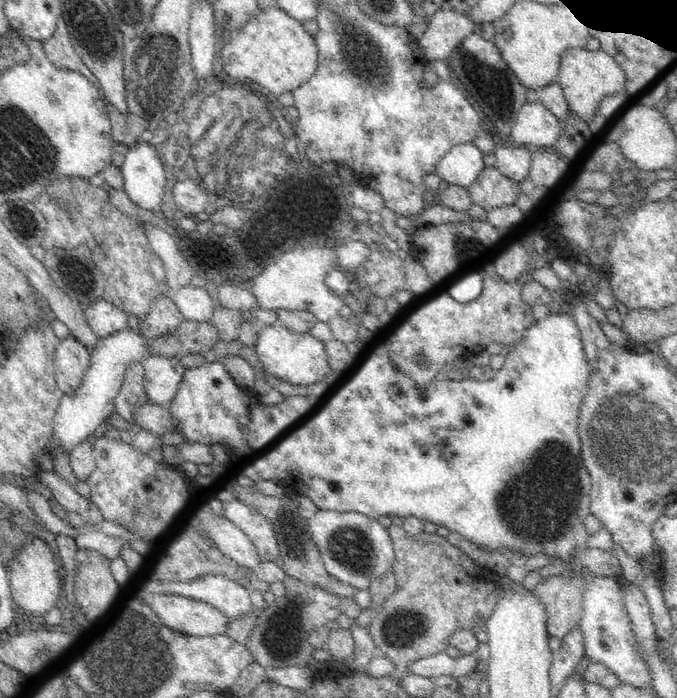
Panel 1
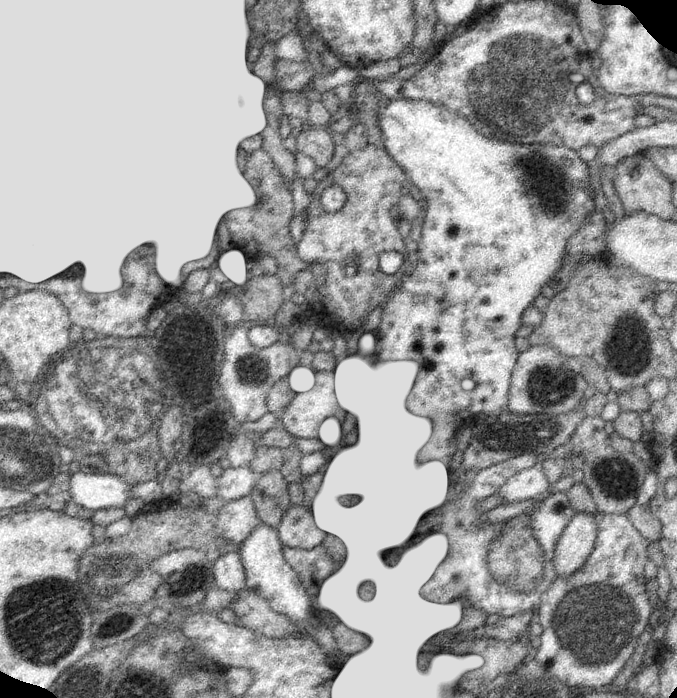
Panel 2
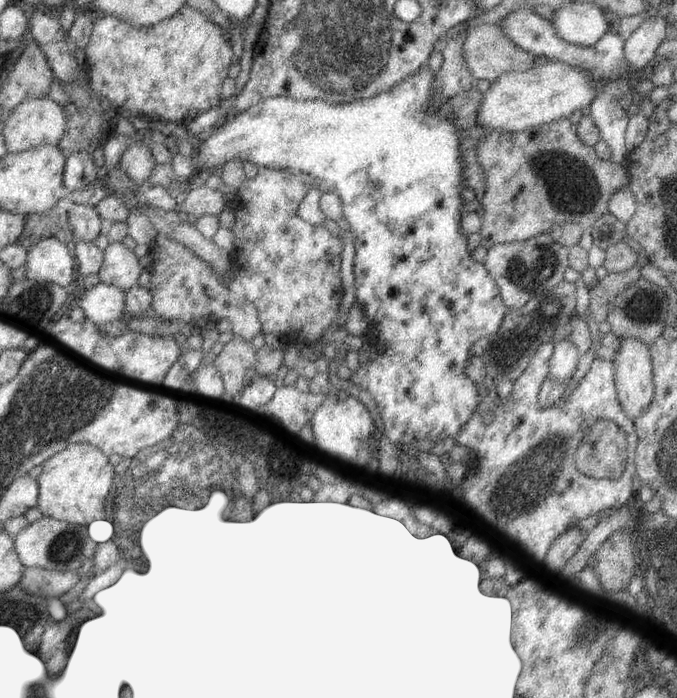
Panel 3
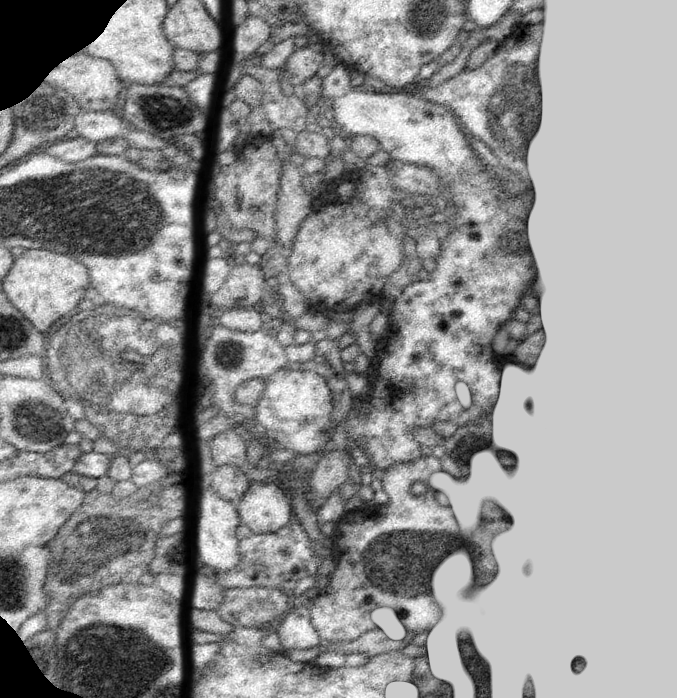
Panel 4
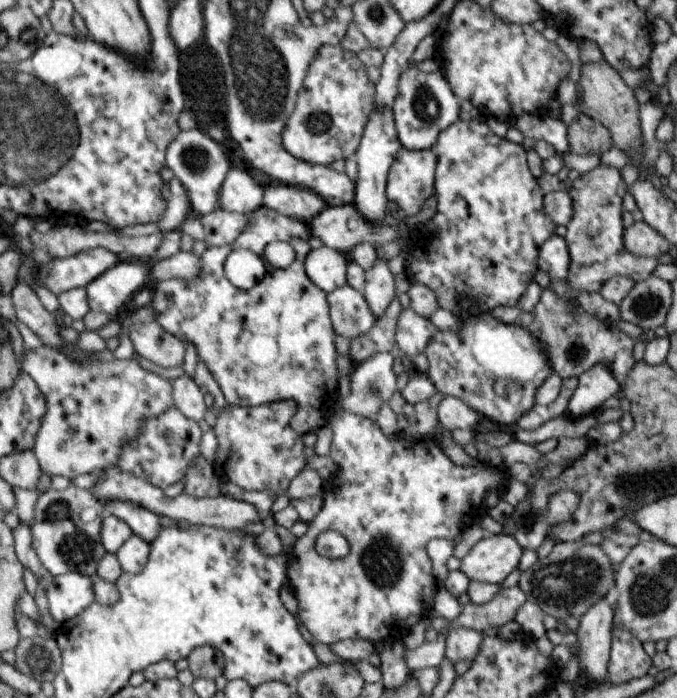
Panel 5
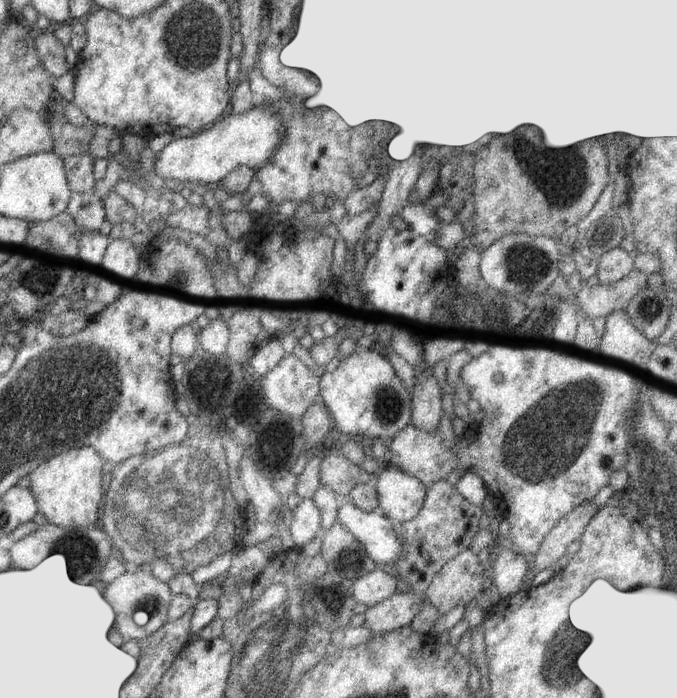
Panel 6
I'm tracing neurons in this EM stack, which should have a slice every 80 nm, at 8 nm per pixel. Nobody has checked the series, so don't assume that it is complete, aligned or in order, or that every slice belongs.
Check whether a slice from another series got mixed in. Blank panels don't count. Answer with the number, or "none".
5

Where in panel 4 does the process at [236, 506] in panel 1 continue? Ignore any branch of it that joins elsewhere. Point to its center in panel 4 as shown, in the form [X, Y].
[403, 563]

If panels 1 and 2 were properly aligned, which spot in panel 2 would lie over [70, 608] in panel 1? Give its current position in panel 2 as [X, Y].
[489, 692]

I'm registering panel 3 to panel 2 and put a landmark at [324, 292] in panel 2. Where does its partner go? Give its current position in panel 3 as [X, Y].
[289, 321]

